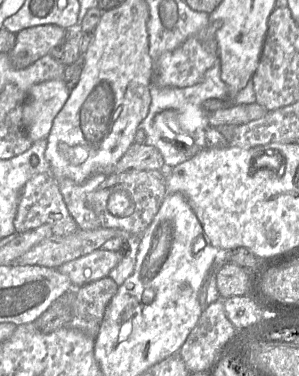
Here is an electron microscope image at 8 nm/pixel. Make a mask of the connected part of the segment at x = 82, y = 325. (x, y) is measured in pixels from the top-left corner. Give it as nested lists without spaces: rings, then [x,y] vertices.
[[[109,277],[88,283],[80,287],[73,285],[68,291],[74,295],[73,319],[69,328],[96,339],[108,304],[117,293],[118,285]]]

